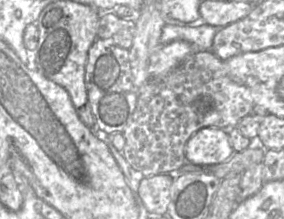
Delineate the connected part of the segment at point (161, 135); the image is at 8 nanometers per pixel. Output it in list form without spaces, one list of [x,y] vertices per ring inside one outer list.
[[[211,50],[196,51],[176,68],[149,81],[139,90],[136,108],[130,124],[122,132],[125,138],[123,156],[145,177],[160,174],[177,174],[185,165],[185,146],[188,140],[199,130],[217,127],[228,130],[237,127],[255,106],[250,97],[250,89],[234,81],[225,61],[218,58]]]

